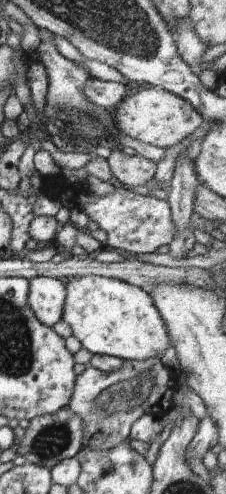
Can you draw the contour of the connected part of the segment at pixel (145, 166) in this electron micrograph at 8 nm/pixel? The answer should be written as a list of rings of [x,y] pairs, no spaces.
[[[113,151],[107,158],[112,173],[119,181],[137,187],[155,178],[156,163],[133,153],[128,155],[121,151]]]

